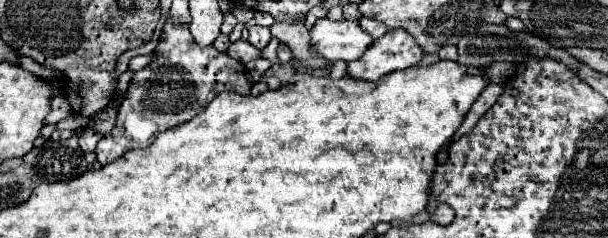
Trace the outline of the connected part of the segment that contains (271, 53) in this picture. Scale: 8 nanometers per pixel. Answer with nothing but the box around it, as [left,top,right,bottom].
[262,37,279,64]

